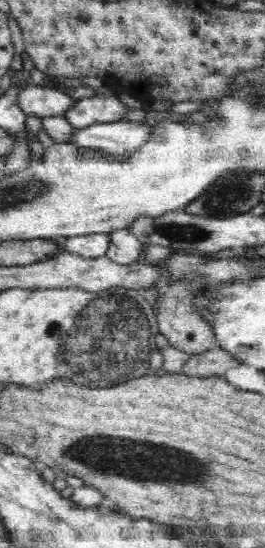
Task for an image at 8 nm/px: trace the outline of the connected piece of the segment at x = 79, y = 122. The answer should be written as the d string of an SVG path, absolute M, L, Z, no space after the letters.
M95 95L77 100L63 116L72 127L83 128L95 123L120 121L127 111L117 96Z

